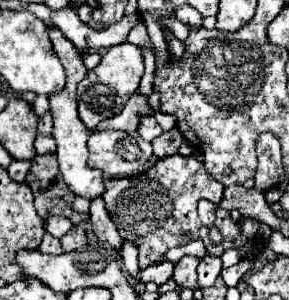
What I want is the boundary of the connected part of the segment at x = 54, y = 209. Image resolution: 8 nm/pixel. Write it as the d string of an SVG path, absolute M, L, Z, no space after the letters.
M53 153L49 155L37 155L33 161L33 167L27 175L27 185L33 189L35 195L35 209L41 219L49 219L53 215L67 217L73 225L87 221L87 213L73 211L73 193L65 185L57 157Z

